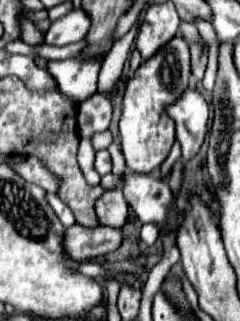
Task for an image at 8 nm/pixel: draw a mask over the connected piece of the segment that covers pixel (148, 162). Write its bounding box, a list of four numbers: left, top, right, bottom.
[119,38,189,174]

